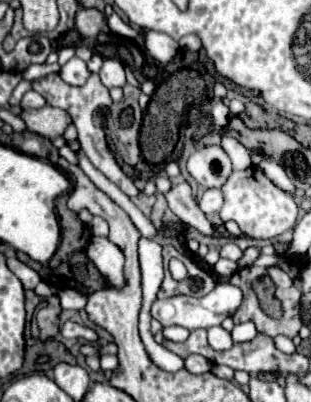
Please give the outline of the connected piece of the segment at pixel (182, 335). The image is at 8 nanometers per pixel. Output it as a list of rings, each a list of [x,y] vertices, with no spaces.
[[[167,326],[163,328],[163,336],[173,342],[185,342],[189,338],[189,330],[183,326]]]

